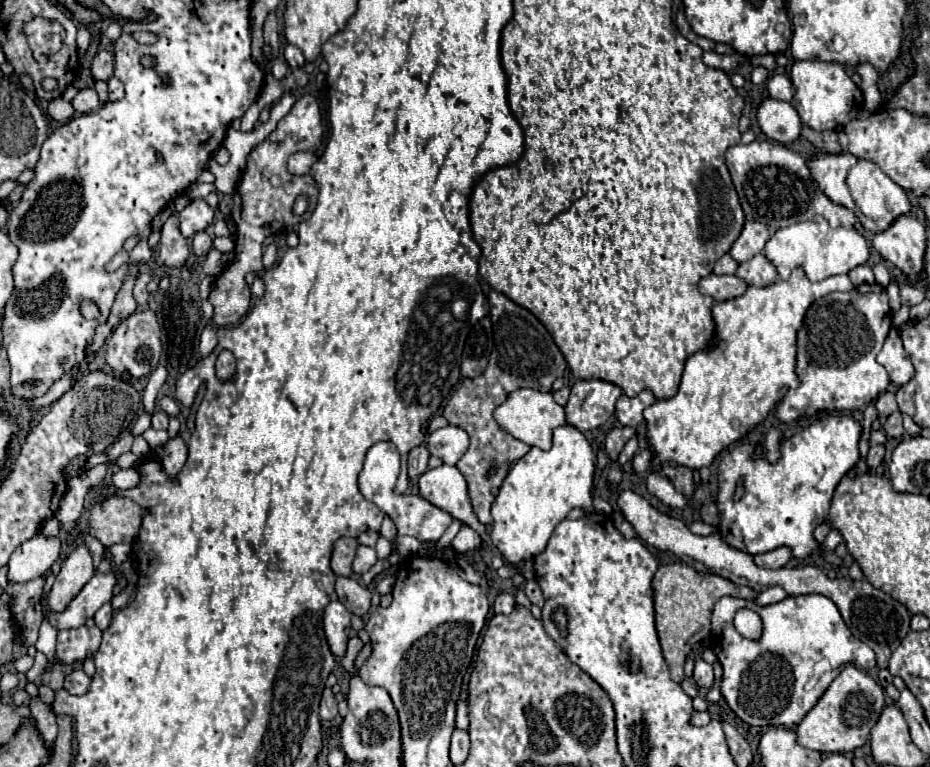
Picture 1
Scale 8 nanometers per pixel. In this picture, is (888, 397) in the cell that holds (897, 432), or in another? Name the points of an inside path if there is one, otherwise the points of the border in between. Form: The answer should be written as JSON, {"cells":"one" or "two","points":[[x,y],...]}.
{"cells":"two","points":[[882,425],[887,421],[887,418],[891,414],[893,414],[893,412],[896,412],[898,409]]}

